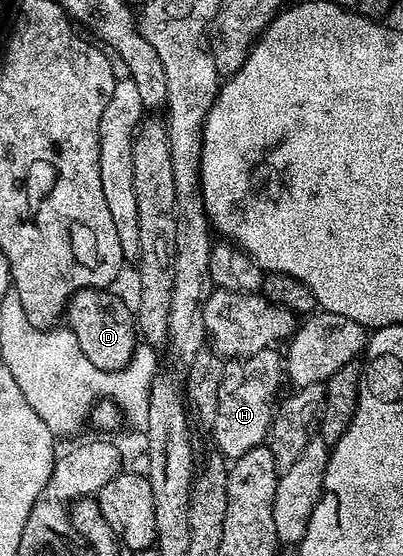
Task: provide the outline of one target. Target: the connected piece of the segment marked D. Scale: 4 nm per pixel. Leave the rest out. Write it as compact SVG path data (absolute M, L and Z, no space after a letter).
M95 288L77 290L70 297L68 307L68 329L76 336L80 350L96 368L101 370L122 370L129 364L134 350L140 345L140 335L136 329L136 314L126 307L126 302L109 289Z

